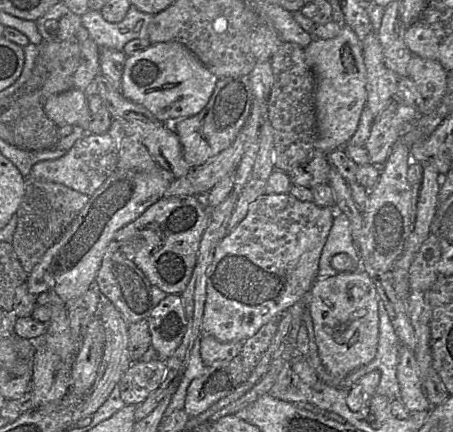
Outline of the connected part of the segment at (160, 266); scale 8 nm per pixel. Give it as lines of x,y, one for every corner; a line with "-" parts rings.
203,196
162,197
134,221
119,229
113,241
119,242
119,250
133,260
152,286
167,294
180,295
196,264
200,240
208,225
209,215
210,209

